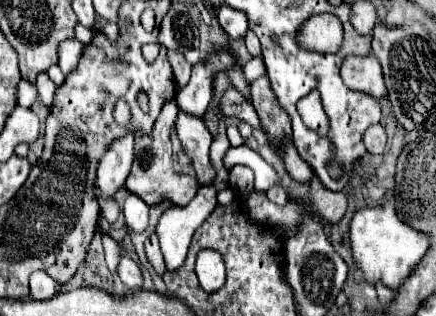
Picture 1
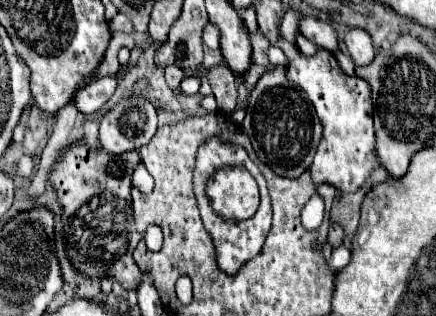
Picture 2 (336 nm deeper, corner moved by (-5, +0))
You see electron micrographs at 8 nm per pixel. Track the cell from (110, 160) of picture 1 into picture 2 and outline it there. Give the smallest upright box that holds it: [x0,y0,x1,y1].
[100,96,156,154]

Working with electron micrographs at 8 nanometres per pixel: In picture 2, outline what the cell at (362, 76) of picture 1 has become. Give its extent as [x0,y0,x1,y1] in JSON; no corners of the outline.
[298,14,338,50]

